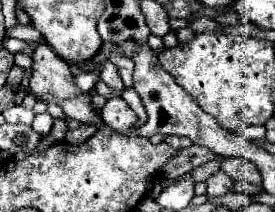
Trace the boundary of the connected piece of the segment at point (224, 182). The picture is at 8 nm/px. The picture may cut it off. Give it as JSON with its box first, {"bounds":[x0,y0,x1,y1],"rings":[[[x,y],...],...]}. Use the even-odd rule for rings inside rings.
{"bounds":[206,170,234,196],"rings":[[[222,170],[212,174],[206,180],[206,184],[208,184],[208,196],[222,196],[222,194],[232,192],[232,188],[234,188],[234,180],[230,176],[226,176]]]}

